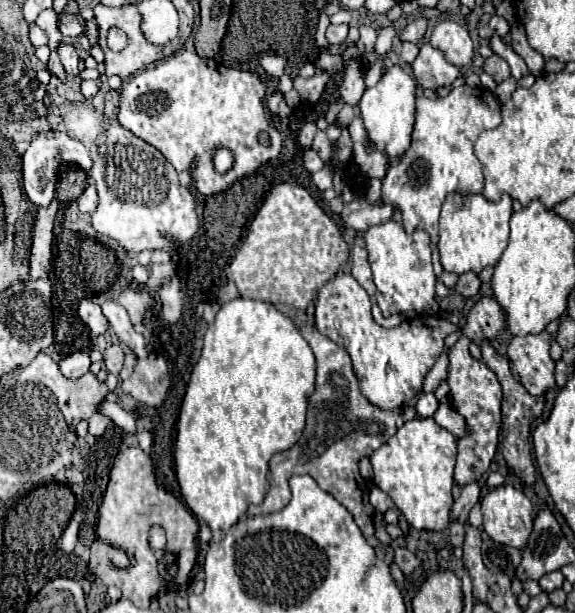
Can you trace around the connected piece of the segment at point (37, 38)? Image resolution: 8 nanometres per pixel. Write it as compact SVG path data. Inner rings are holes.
M33 24L33 26L31 26L31 30L29 30L29 38L31 38L31 44L33 44L35 48L49 44L49 38L47 38L45 30L41 30L37 24Z

